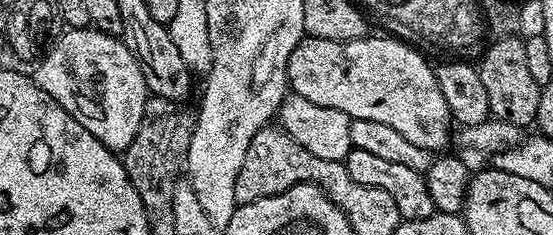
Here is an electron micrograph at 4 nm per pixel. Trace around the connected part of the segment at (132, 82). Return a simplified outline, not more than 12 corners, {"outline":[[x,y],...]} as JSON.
{"outline":[[58,34],[37,84],[124,153],[151,98],[124,38]]}

